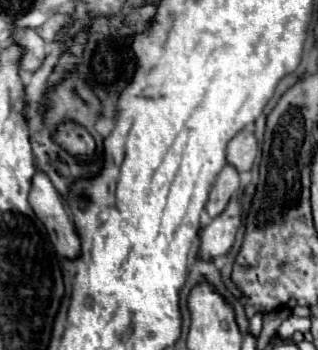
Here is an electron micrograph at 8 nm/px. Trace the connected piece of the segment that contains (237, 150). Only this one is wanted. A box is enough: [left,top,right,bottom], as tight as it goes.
[227,130,257,172]

